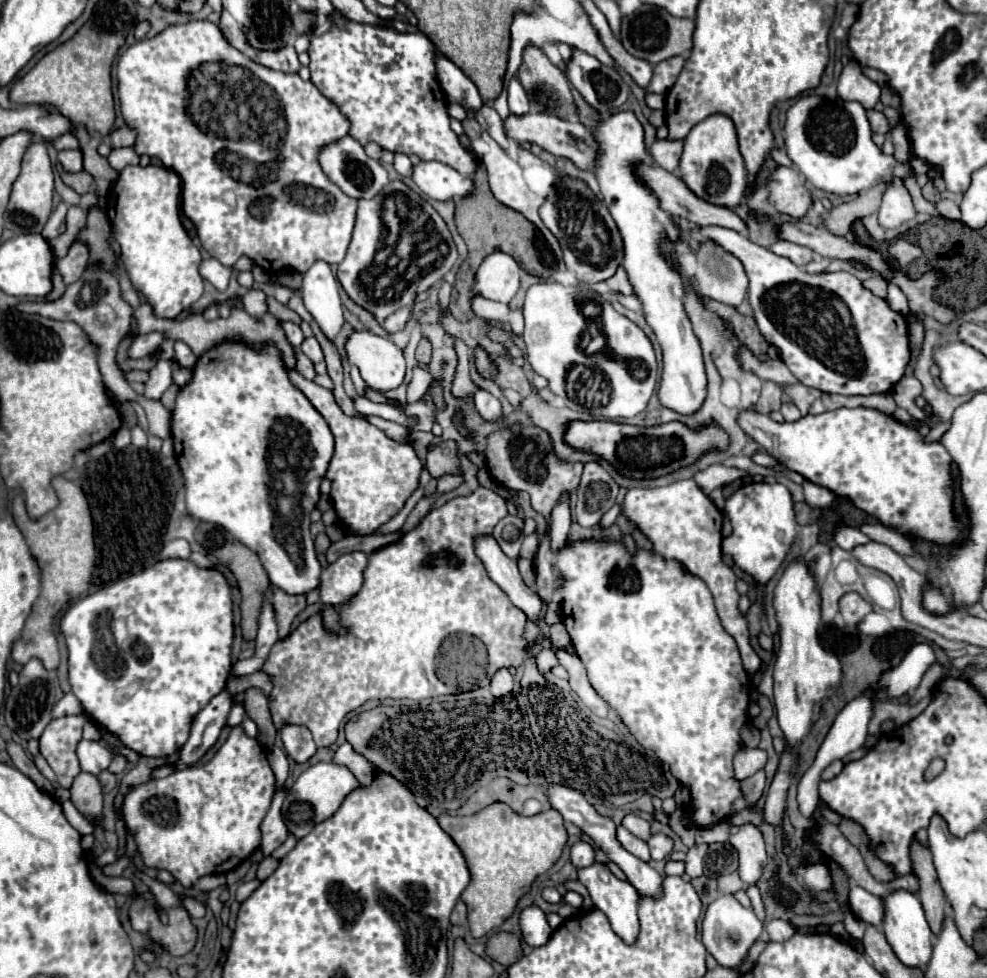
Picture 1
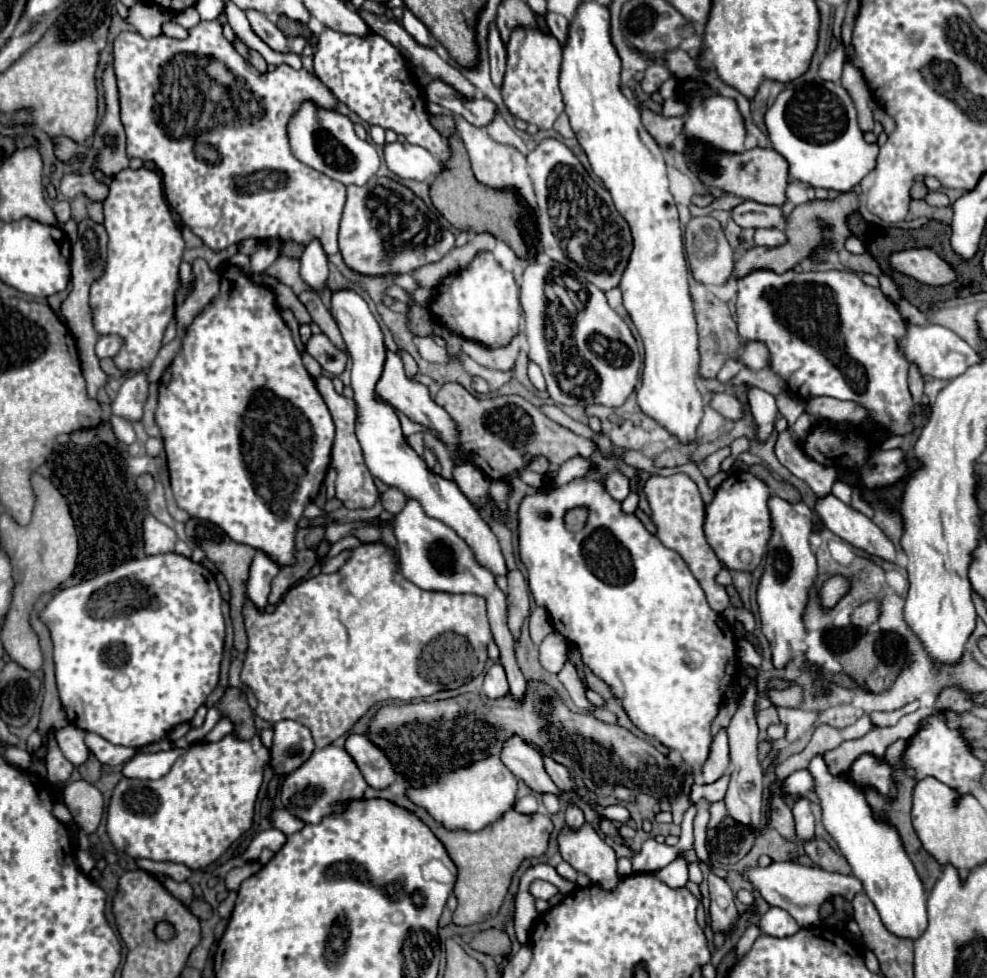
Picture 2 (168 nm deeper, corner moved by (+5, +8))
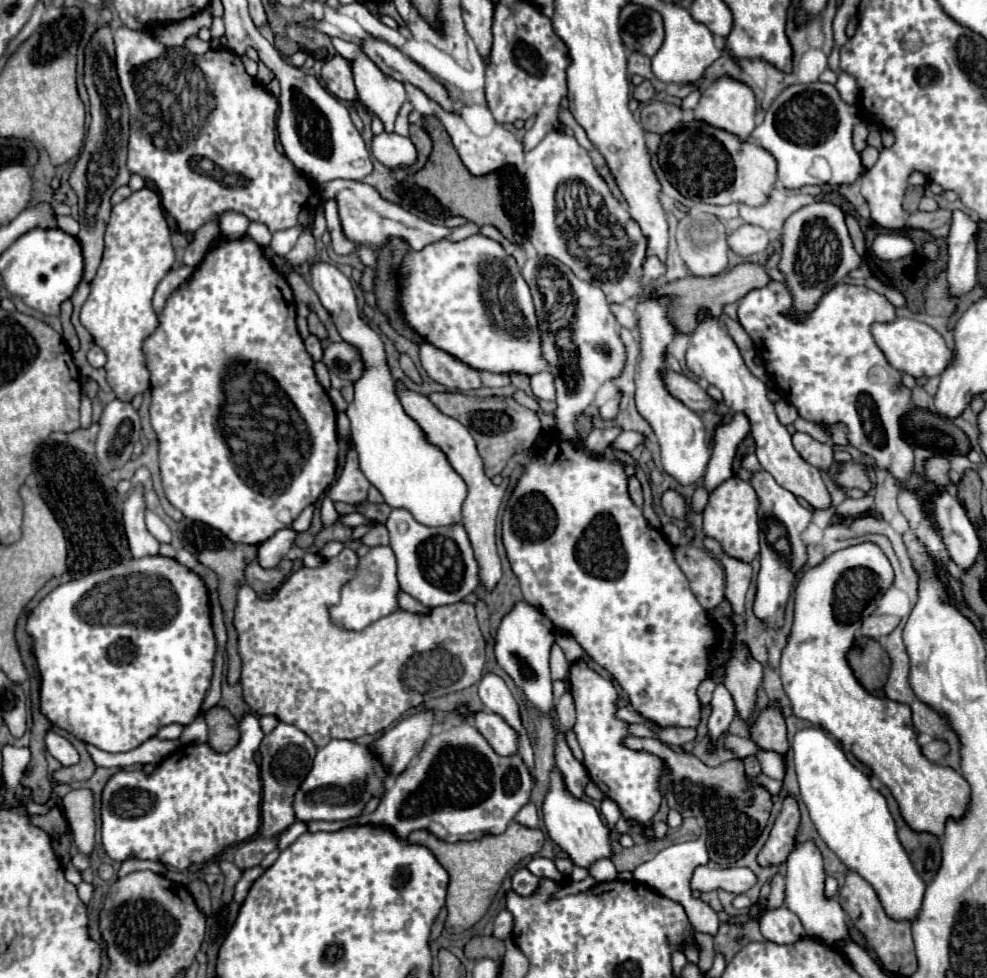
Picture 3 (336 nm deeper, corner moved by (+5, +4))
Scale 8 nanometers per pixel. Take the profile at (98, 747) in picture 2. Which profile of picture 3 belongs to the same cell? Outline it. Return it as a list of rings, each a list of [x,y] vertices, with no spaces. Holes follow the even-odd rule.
[[[148,739],[146,743],[142,743],[140,747],[132,749],[132,751],[126,751],[126,753],[106,753],[106,751],[100,751],[98,747],[94,745],[88,745],[88,753],[92,757],[92,761],[98,765],[98,767],[128,767],[128,765],[146,765],[146,763],[152,763],[152,765],[158,765],[160,761],[164,761],[172,751],[176,751],[180,747],[180,741],[174,739],[174,741],[162,741],[162,739]]]

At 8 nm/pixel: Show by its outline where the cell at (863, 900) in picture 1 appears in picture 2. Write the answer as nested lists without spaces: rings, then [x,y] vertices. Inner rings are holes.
[[[792,861],[788,863],[770,863],[768,867],[756,867],[746,871],[746,879],[760,891],[760,895],[772,905],[788,911],[800,927],[812,929],[816,927],[816,913],[822,905],[822,901],[830,899],[832,895],[842,895],[844,899],[852,901],[858,893],[864,891],[862,883],[854,875],[840,875],[840,873],[828,873],[818,867],[802,867]]]

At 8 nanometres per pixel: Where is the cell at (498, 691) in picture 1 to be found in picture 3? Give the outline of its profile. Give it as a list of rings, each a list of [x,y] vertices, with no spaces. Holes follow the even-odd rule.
[[[494,673],[484,675],[478,685],[478,695],[488,711],[498,713],[518,733],[518,753],[526,761],[526,765],[532,769],[534,767],[532,745],[530,745],[530,739],[526,733],[526,727],[522,725],[518,703],[514,699],[514,695],[510,693],[510,689],[506,687],[506,683],[502,681],[502,677],[498,677]]]

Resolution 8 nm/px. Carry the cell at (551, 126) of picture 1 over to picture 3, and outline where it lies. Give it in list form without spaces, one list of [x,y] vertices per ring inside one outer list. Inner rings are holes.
[[[366,39],[362,43],[362,49],[370,53],[370,59],[390,77],[402,83],[412,83],[420,87],[430,99],[440,103],[444,109],[450,109],[450,97],[438,81],[434,81],[422,67],[418,67],[408,55],[404,55],[400,49],[388,45],[382,39]]]

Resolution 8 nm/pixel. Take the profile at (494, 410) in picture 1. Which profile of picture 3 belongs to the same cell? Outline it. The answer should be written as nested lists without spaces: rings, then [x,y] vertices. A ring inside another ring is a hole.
[[[430,343],[420,345],[420,363],[426,373],[440,385],[458,391],[470,391],[482,387],[478,371],[470,369],[468,365],[460,363],[452,355],[440,351]]]

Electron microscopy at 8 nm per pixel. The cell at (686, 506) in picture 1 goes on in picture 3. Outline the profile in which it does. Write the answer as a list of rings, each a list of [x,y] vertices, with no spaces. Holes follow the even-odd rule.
[[[666,491],[664,493],[664,497],[662,497],[662,509],[668,513],[668,515],[672,515],[672,517],[676,517],[676,519],[682,519],[684,515],[686,515],[686,511],[688,511],[688,505],[686,505],[686,499],[684,497],[680,497],[676,491]]]

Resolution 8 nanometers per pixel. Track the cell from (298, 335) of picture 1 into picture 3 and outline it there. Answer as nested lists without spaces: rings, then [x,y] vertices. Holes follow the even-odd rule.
[[[310,335],[304,343],[306,343],[306,349],[312,355],[312,359],[322,361],[322,343],[320,343],[320,339],[316,335]]]

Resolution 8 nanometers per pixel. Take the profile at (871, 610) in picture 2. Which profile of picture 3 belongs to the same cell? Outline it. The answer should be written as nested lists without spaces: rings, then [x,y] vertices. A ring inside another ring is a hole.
[[[870,615],[862,623],[862,633],[866,637],[880,639],[880,637],[890,635],[898,623],[900,623],[900,617],[894,617],[894,615]]]

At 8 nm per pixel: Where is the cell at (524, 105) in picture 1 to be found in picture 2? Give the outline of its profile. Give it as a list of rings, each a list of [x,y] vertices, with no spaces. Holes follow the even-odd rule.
[[[490,25],[490,37],[488,37],[488,51],[490,51],[490,69],[492,69],[492,83],[496,87],[502,87],[504,75],[506,75],[506,49],[500,39],[500,33],[496,25]]]

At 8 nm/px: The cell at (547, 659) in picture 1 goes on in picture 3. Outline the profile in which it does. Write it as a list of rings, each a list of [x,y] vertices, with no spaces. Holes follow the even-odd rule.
[[[554,645],[554,647],[552,647],[552,655],[550,655],[552,679],[554,679],[554,681],[556,681],[556,679],[562,679],[562,681],[564,681],[566,675],[568,675],[568,667],[570,667],[570,663],[566,661],[562,649],[560,649],[558,645]]]

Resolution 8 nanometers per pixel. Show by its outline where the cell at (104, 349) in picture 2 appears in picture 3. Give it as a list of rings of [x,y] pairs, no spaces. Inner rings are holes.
[[[96,345],[86,353],[86,359],[88,359],[88,363],[90,363],[92,367],[104,367],[104,363],[106,363],[106,355],[104,355],[102,349],[98,349]]]

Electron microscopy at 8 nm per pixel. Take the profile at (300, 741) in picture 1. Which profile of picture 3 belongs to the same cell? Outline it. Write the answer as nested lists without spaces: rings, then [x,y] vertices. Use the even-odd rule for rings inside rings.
[[[278,723],[278,727],[264,737],[264,741],[260,745],[260,755],[262,755],[260,775],[262,775],[262,785],[264,785],[262,827],[260,827],[258,837],[254,837],[250,841],[244,841],[236,847],[234,865],[240,871],[246,871],[246,869],[252,869],[252,867],[260,865],[264,855],[268,855],[270,851],[274,851],[278,847],[278,837],[292,823],[296,823],[296,815],[294,815],[294,809],[292,809],[294,795],[300,789],[300,783],[306,779],[306,775],[312,769],[312,761],[314,761],[314,755],[316,755],[316,745],[298,727],[288,725],[288,723]]]

